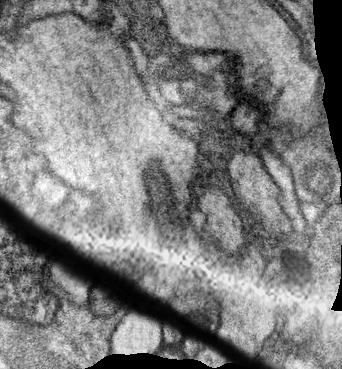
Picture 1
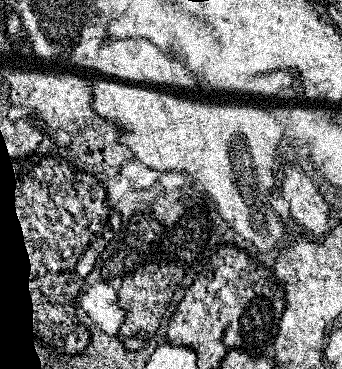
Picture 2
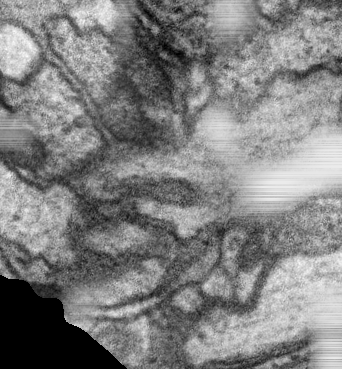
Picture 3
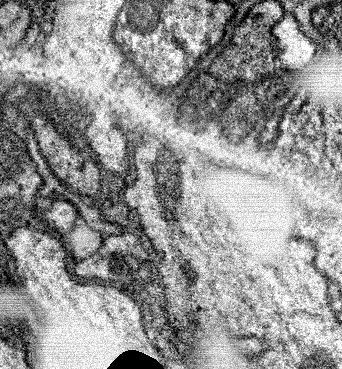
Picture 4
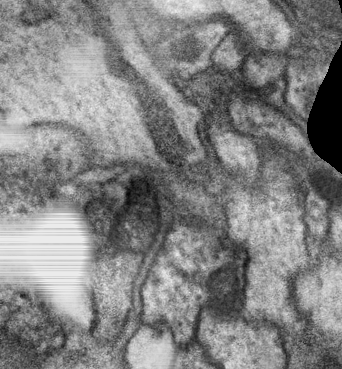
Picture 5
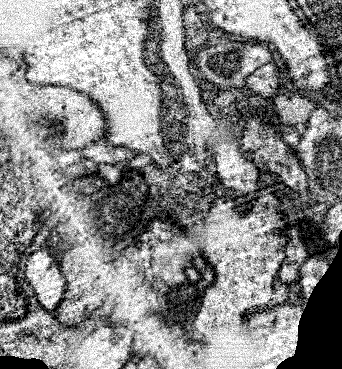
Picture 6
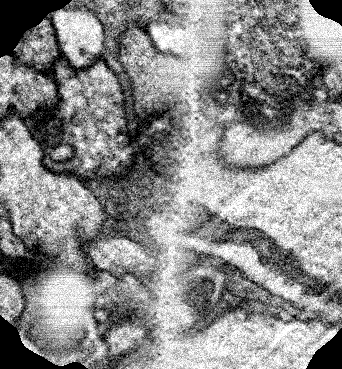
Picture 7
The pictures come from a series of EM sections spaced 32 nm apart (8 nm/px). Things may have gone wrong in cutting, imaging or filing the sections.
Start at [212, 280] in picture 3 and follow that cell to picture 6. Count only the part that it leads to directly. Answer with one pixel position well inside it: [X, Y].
[264, 82]

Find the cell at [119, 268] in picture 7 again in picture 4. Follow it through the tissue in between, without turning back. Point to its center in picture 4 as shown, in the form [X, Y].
[109, 144]

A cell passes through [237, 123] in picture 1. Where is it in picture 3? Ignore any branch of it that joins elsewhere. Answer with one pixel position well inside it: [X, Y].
[187, 299]

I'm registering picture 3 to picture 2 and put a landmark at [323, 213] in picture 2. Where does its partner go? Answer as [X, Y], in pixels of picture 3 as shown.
[92, 247]

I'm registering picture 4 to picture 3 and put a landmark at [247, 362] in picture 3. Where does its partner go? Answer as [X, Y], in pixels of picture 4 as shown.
[22, 290]

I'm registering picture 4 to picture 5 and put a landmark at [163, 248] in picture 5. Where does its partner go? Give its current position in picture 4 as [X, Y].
[186, 71]

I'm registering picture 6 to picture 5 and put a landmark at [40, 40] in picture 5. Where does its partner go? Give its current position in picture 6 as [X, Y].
[87, 8]

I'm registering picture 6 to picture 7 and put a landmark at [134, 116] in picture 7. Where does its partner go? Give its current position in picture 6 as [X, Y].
[117, 243]

